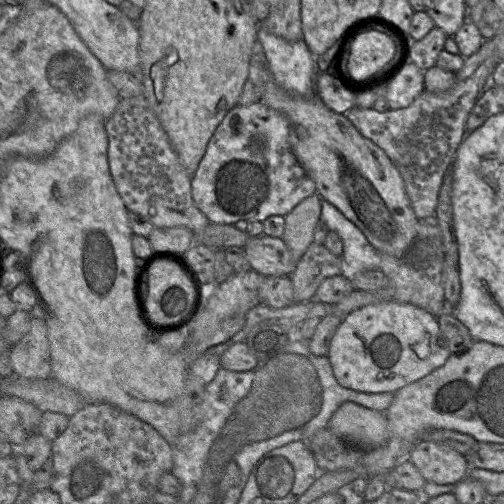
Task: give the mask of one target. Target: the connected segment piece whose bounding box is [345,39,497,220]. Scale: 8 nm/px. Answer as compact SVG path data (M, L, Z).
M494 39L484 40L480 49L466 58L463 67L455 72L454 86L443 93L424 90L409 106L386 112L377 112L373 108L354 107L345 115L355 128L367 139L380 147L399 171L406 194L416 217L421 220L435 215L438 195L444 177L450 171L456 152L466 136L466 121L477 99L490 84L491 74L497 65L496 44Z

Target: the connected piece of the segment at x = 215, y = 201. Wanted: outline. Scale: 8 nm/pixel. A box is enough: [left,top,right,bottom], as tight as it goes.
[191,102,316,225]

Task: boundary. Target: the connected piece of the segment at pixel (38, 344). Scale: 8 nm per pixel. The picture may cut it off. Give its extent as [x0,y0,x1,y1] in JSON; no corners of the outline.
[9,318,52,379]

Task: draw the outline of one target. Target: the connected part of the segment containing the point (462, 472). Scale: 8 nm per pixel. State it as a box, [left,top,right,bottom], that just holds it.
[409,441,469,485]

